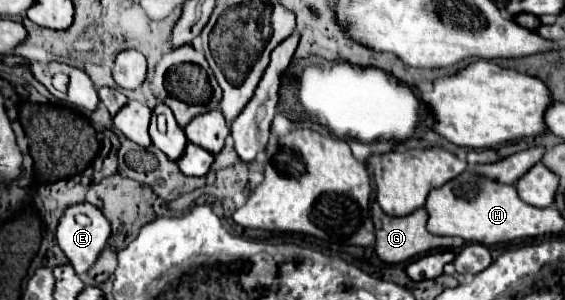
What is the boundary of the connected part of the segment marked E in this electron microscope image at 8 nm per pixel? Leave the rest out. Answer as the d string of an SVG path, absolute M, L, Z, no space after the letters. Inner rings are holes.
M82 202L82 204L74 204L70 208L66 208L64 216L60 218L60 224L56 228L56 240L58 246L62 248L62 252L68 256L72 268L76 270L78 276L86 274L94 262L98 260L100 252L104 250L106 242L110 238L110 222L104 218L104 214L92 206L90 202Z

